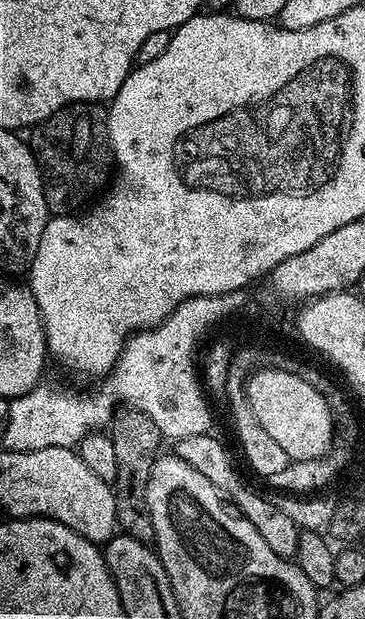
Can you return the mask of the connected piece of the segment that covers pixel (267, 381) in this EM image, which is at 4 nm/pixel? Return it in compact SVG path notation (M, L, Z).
M261 368L249 375L246 385L248 394L248 405L250 406L254 418L258 418L258 426L286 450L289 461L305 461L325 457L331 451L333 443L333 425L330 406L327 399L312 387L310 382L303 381L292 373L285 370Z

